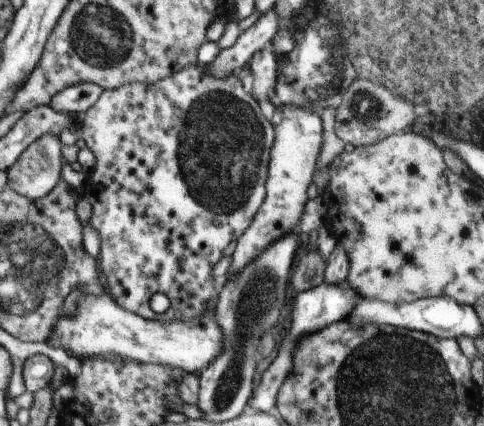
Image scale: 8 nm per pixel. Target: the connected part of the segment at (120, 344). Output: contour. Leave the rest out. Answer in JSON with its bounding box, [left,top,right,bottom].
[45,291,223,373]

